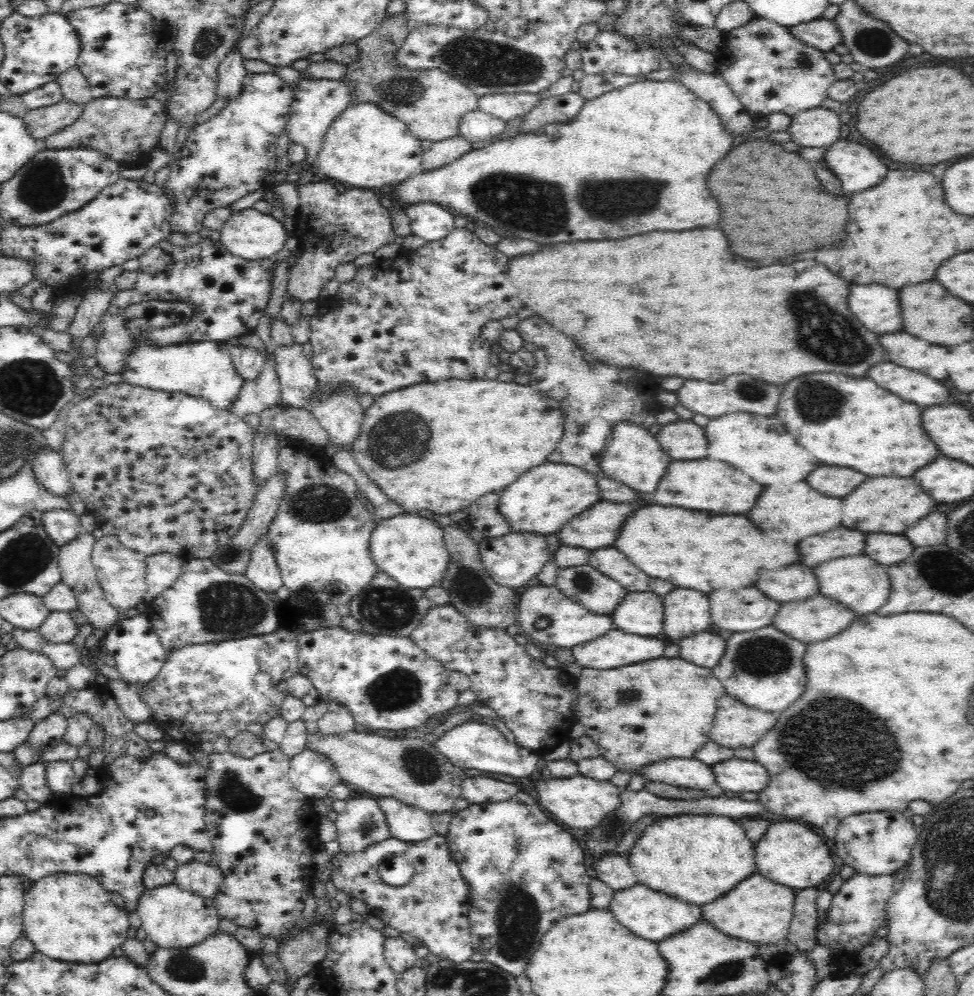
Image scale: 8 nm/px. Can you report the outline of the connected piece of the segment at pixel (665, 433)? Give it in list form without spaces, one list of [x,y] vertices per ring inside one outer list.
[[[670,422],[664,424],[655,435],[660,448],[672,461],[700,460],[706,456],[708,442],[704,429],[694,422]]]

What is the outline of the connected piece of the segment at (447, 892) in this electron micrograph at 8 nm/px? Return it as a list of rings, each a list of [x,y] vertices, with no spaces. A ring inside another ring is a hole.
[[[434,834],[420,842],[386,838],[362,851],[336,853],[331,857],[330,870],[331,883],[337,890],[365,902],[370,913],[380,918],[384,925],[398,932],[408,932],[439,959],[460,964],[472,956],[468,885],[450,854],[447,837]],[[394,855],[403,855],[414,865],[414,874],[404,886],[390,886],[378,874],[378,866],[390,862]]]

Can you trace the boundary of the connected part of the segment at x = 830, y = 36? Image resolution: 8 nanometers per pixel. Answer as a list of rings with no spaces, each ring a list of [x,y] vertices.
[[[822,18],[792,27],[787,26],[787,30],[799,42],[823,53],[832,51],[834,46],[841,43],[841,35],[834,22]]]

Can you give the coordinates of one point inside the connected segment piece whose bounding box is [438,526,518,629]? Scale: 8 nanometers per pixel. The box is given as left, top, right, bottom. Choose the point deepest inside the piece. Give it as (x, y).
(483, 602)

